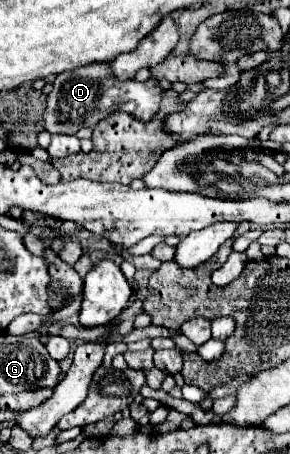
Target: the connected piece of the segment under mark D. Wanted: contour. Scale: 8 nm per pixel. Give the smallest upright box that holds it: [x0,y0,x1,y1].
[44,62,162,134]

